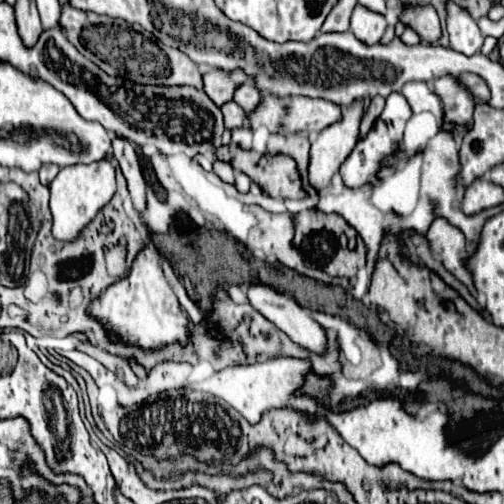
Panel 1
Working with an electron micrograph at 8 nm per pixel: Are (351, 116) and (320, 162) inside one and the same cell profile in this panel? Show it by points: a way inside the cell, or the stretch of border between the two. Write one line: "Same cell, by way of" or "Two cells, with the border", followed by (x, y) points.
Same cell, by way of (334, 139)

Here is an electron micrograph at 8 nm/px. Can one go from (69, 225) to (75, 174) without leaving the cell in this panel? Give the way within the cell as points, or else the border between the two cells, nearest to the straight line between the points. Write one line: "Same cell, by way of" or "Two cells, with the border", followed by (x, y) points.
Same cell, by way of (66, 200)

